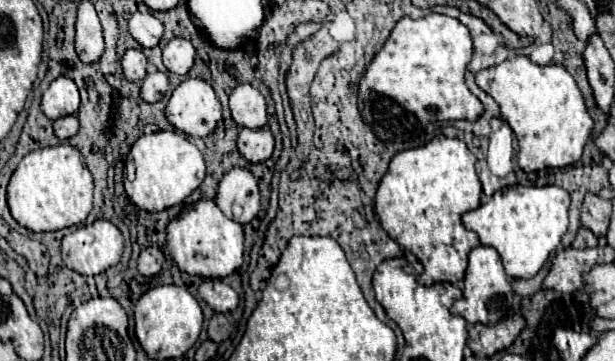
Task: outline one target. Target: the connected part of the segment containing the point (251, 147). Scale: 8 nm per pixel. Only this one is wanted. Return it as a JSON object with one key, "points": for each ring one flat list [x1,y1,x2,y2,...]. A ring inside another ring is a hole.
{"points":[[266,125,266,127,260,127,258,131,242,127,240,135,238,135,238,149,252,163,270,159,272,151,274,151,274,135,272,135,270,127]]}

